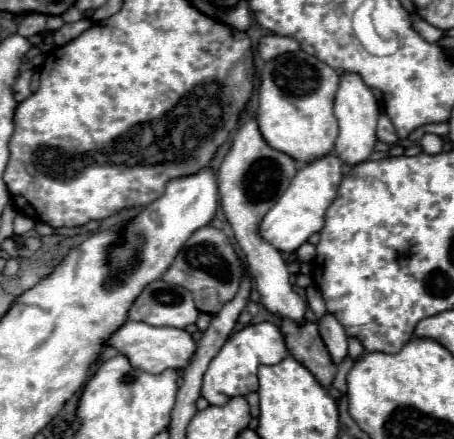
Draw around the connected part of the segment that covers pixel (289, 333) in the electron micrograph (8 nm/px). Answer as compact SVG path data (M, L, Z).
M285 317L281 321L281 331L285 333L291 357L301 361L301 365L305 365L323 387L329 387L335 379L337 365L331 361L331 355L319 335L317 323L305 321L299 325L297 321L289 321L289 317Z

